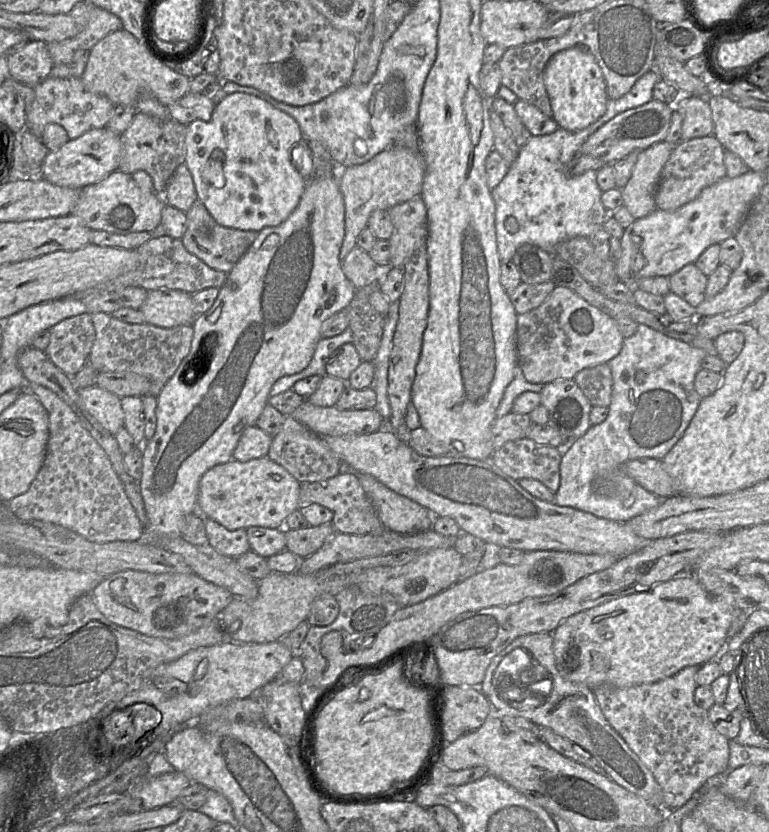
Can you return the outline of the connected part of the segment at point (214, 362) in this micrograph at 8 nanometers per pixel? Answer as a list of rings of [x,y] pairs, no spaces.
[[[336,175],[317,176],[309,179],[297,207],[278,226],[265,227],[258,232],[257,237],[238,260],[230,272],[227,279],[220,288],[218,297],[213,306],[201,315],[197,315],[193,321],[194,335],[191,349],[188,355],[182,360],[175,374],[168,380],[158,395],[158,405],[156,408],[157,427],[151,440],[142,445],[143,467],[142,476],[137,482],[140,494],[144,501],[147,515],[147,524],[144,537],[149,535],[150,541],[157,543],[159,537],[181,536],[182,523],[188,514],[197,510],[199,484],[204,473],[212,467],[229,462],[233,459],[233,452],[243,431],[256,425],[264,407],[269,403],[270,390],[273,384],[281,377],[296,374],[305,369],[310,363],[316,345],[321,337],[323,324],[334,314],[345,310],[351,302],[356,289],[345,276],[342,270],[342,262],[339,257],[340,248],[345,235],[345,206],[342,193],[339,188]]]

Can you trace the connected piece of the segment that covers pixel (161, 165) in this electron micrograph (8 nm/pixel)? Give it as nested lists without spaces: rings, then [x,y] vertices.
[[[137,111],[130,126],[120,136],[121,159],[118,169],[130,175],[138,170],[146,171],[153,180],[153,191],[159,195],[163,195],[175,170],[181,164],[185,164],[186,131],[187,125],[172,118],[160,119]]]

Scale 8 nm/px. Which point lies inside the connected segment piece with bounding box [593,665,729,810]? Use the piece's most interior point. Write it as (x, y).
(660, 722)

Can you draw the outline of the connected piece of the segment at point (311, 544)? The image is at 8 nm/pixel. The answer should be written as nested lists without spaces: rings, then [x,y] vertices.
[[[331,523],[303,529],[284,528],[286,550],[305,559],[320,549],[336,532]]]

